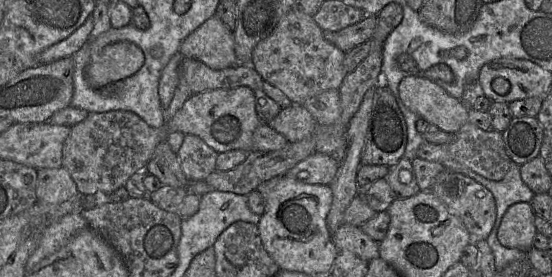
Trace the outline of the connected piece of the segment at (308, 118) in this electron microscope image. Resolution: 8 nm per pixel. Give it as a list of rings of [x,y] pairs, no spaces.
[[[292,103],[282,108],[268,125],[282,134],[289,143],[295,143],[308,137],[318,123],[302,104]]]

